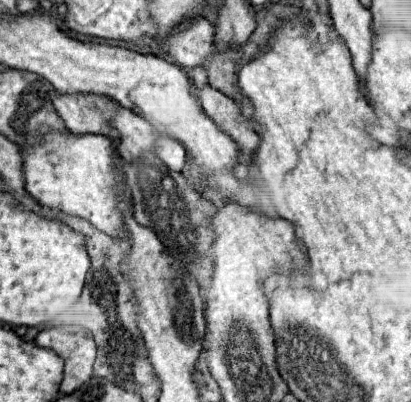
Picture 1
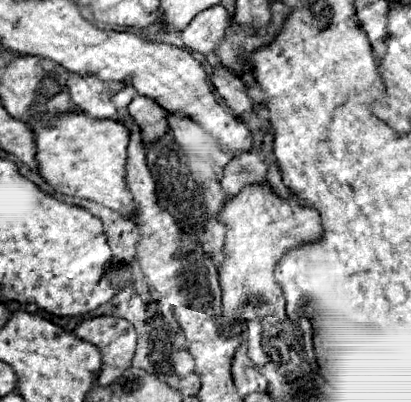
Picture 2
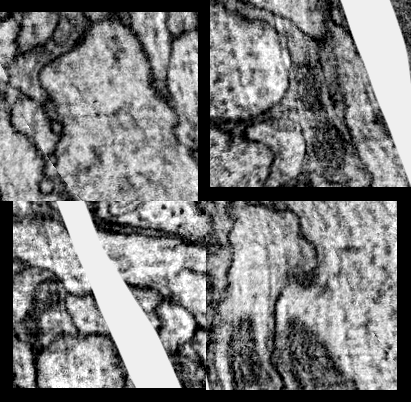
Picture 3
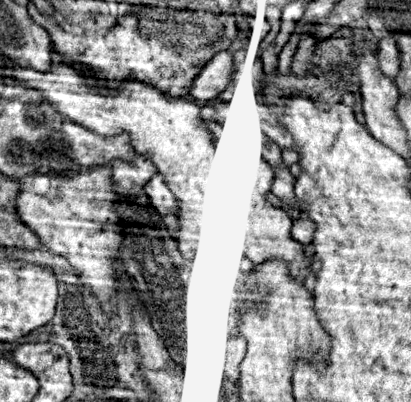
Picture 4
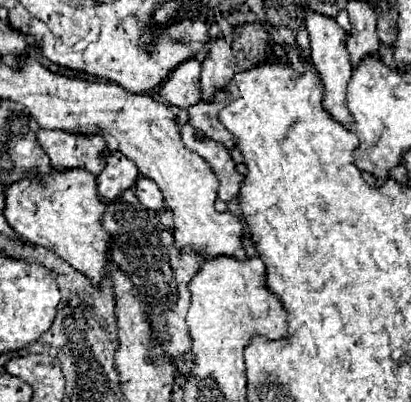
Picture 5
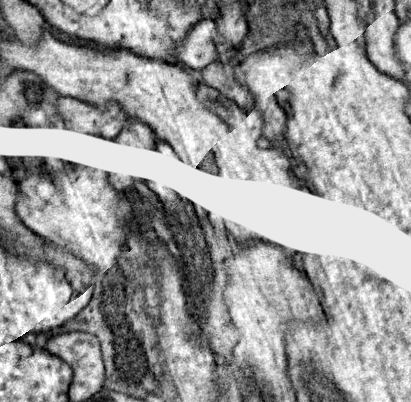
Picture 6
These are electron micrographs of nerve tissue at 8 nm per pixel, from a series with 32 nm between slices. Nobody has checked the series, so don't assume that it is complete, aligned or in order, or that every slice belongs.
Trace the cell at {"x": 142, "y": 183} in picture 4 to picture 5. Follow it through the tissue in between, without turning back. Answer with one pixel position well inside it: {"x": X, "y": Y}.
{"x": 120, "y": 174}

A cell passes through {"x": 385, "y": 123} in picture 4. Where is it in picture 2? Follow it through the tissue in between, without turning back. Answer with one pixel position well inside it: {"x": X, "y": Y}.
{"x": 372, "y": 8}

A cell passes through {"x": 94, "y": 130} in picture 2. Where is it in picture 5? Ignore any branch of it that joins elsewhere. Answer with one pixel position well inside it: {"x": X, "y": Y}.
{"x": 64, "y": 215}

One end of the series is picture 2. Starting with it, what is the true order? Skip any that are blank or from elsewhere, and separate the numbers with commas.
2, 1, 3, 5, 6, 4

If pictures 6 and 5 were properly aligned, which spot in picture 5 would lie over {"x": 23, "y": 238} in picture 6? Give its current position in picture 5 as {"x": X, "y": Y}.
{"x": 13, "y": 242}

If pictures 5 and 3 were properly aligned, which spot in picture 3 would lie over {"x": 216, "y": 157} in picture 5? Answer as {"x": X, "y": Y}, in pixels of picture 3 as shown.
{"x": 36, "y": 118}

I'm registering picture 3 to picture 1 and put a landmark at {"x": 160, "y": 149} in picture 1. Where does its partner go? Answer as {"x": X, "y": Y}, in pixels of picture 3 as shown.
{"x": 195, "y": 339}

